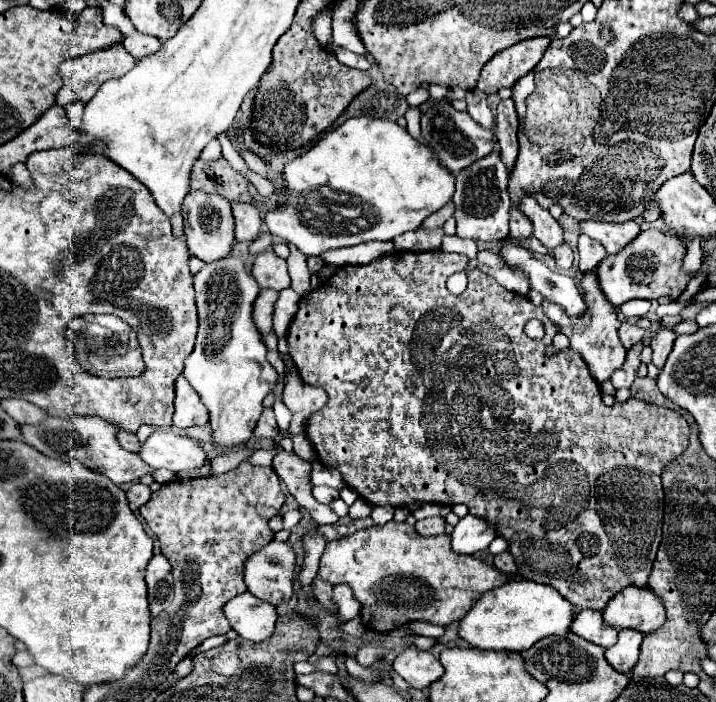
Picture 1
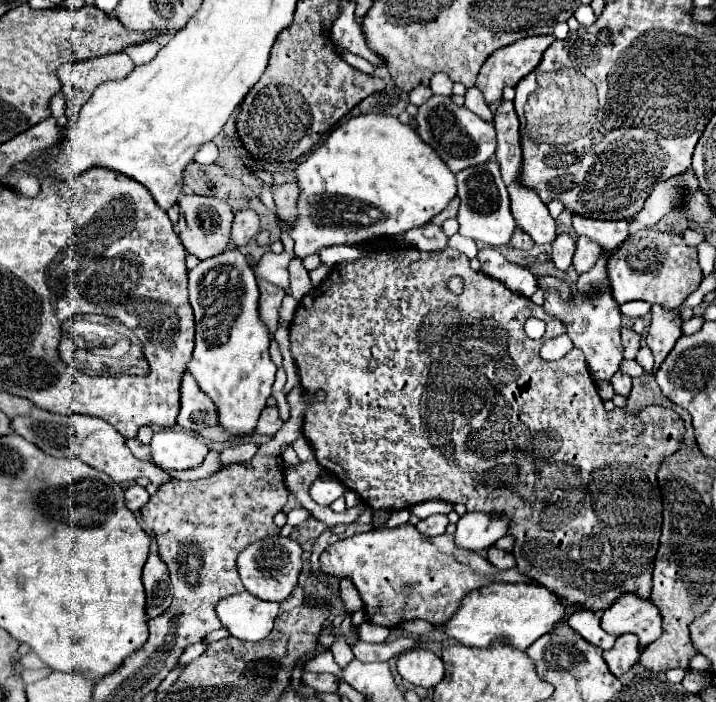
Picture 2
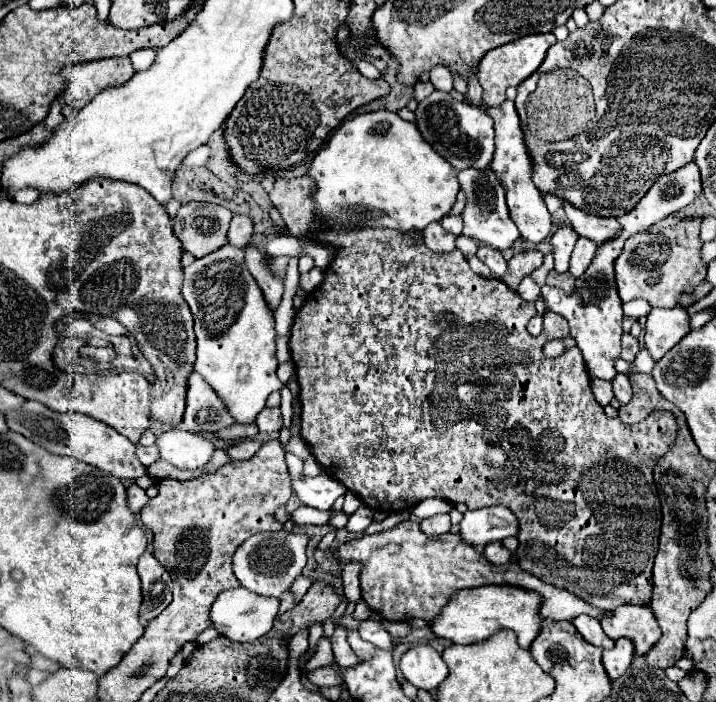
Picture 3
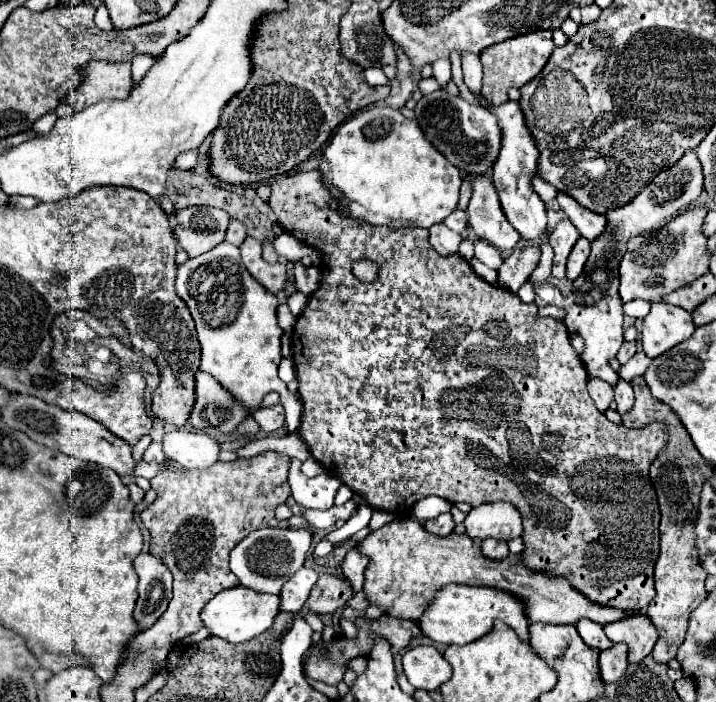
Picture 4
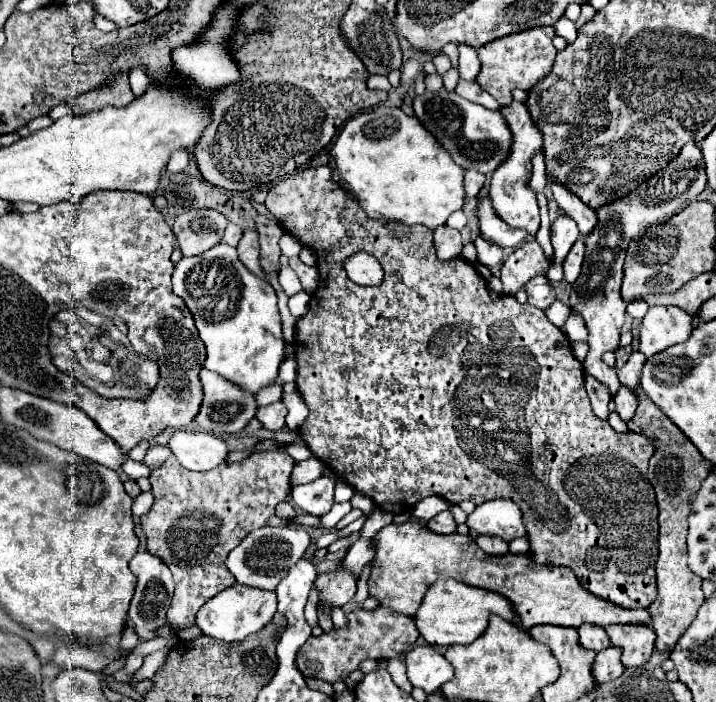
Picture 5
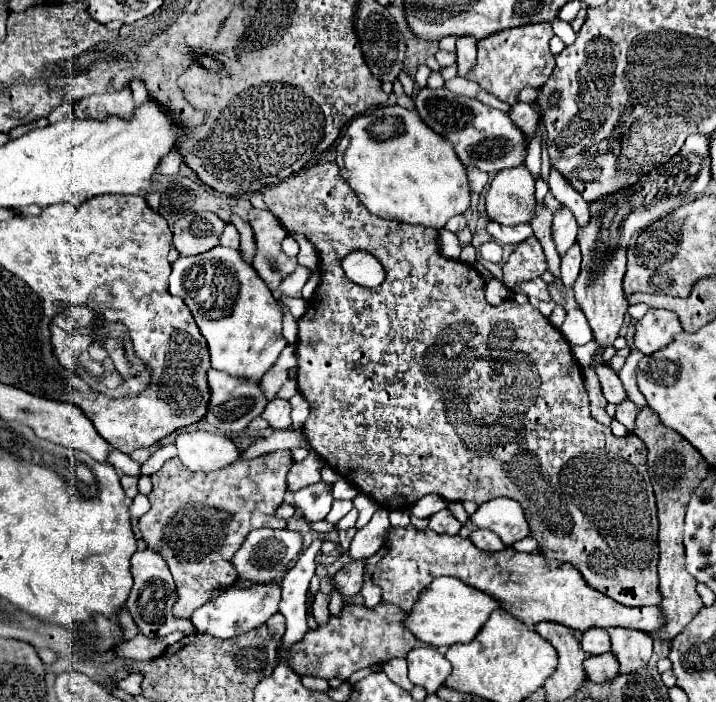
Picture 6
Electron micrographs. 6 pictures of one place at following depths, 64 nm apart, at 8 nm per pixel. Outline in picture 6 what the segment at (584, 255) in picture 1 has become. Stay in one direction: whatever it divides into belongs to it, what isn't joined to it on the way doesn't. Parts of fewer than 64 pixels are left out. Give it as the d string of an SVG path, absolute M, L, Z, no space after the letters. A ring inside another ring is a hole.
M578 242L564 254L562 258L562 266L560 266L560 278L564 282L564 286L572 286L574 280L578 278L580 272L580 246Z

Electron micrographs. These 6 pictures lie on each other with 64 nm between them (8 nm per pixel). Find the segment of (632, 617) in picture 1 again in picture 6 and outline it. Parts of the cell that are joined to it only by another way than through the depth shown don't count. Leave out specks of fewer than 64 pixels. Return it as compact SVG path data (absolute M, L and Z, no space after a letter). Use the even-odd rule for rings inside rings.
M608 628L612 640L612 652L620 662L620 674L636 672L644 668L652 656L652 634L632 628Z

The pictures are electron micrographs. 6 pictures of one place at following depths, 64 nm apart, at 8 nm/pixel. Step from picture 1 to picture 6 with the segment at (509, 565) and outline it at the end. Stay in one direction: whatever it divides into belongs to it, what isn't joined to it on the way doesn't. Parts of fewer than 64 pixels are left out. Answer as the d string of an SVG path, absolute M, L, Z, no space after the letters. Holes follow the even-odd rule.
M474 530L470 534L470 540L476 544L476 548L484 550L484 552L502 552L506 550L506 544L492 532L488 530Z

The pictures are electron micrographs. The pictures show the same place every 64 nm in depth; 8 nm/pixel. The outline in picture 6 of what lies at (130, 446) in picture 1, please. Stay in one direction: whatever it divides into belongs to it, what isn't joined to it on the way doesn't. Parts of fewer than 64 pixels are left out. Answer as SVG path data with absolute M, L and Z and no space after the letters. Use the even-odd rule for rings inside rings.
M168 444L166 446L160 446L156 452L152 452L150 454L150 458L142 464L142 474L146 474L146 476L150 476L152 472L156 472L168 458L172 458L172 456L176 456L176 448L174 445Z

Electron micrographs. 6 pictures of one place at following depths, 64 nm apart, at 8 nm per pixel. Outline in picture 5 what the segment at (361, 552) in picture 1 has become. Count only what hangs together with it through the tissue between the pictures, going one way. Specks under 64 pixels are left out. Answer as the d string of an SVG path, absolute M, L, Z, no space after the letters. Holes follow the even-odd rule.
M408 520L404 524L392 522L384 526L374 536L372 544L376 556L372 560L372 572L368 580L370 598L374 598L380 606L386 606L410 618L416 616L424 600L424 594L436 580L452 578L468 586L492 590L506 596L512 602L514 610L518 612L524 628L532 628L536 624L578 628L584 622L596 626L650 622L648 610L624 610L580 588L576 574L572 574L572 570L532 564L528 554L488 556L478 548L472 536L434 534L416 520Z

